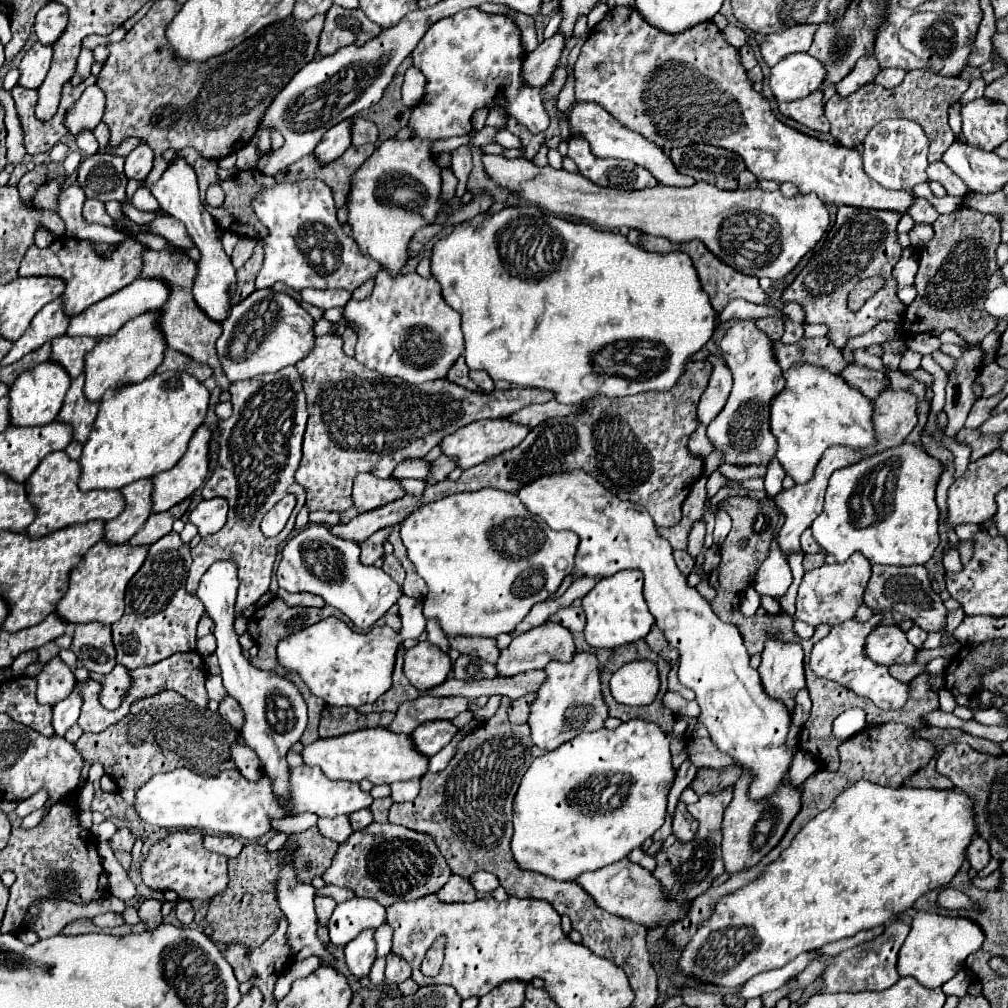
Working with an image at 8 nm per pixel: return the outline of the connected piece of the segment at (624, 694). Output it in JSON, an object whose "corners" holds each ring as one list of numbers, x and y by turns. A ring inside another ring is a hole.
{"corners":[[650,660,628,662,610,678,610,692,614,700,626,706,646,706,654,702,658,688,658,670]]}

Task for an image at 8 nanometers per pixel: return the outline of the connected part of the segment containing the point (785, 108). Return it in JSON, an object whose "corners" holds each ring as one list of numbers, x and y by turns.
{"corners":[[816,90,814,94,810,94,808,98,802,98,802,100,782,102,782,104,778,104,778,110,784,116,808,126,810,130,818,130,824,134,830,130,830,122,824,116,824,104,822,104,820,90]]}

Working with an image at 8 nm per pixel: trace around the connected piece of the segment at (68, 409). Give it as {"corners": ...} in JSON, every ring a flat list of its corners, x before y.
{"corners":[[84,374,72,380,70,390,66,392,64,398,64,406,56,418,72,426,72,438,80,444,86,442,98,414,98,402,88,402,82,388,84,388]]}

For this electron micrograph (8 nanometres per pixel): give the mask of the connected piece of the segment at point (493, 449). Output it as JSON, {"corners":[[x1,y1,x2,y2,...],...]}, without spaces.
{"corners":[[496,418,496,420,482,420,482,422,474,422,470,426,464,426,462,430,456,430,454,434,448,434,442,442,440,442,440,448,442,448,442,454,446,454,448,458,452,458,456,462,458,468,466,470,466,468,472,468,472,466,478,466,480,462,488,460,488,458,494,458,496,454,502,454,504,450,510,450,514,446,518,446,524,436,528,434,528,426,522,426,522,424,514,424,512,420,508,418]]}

